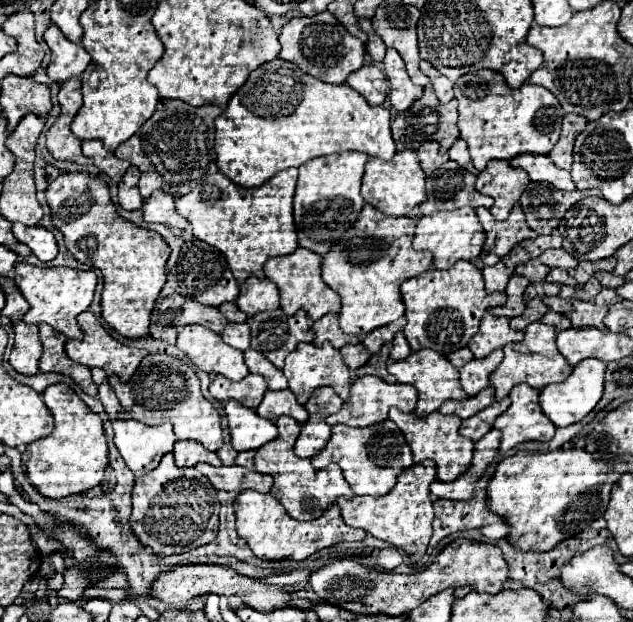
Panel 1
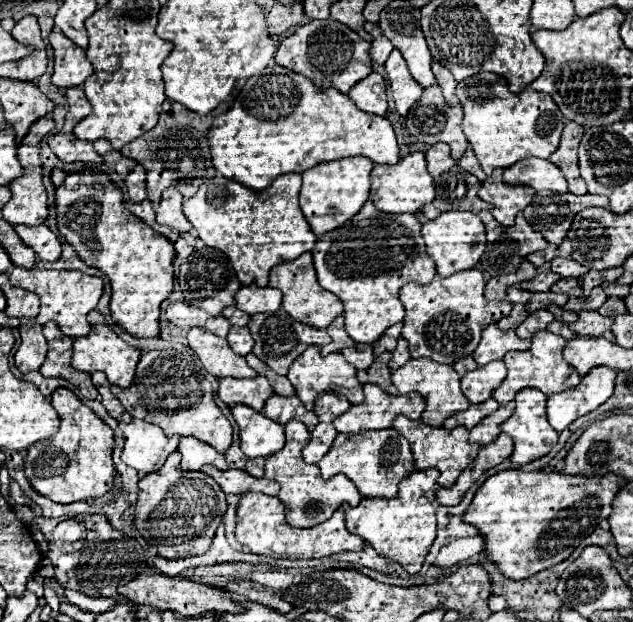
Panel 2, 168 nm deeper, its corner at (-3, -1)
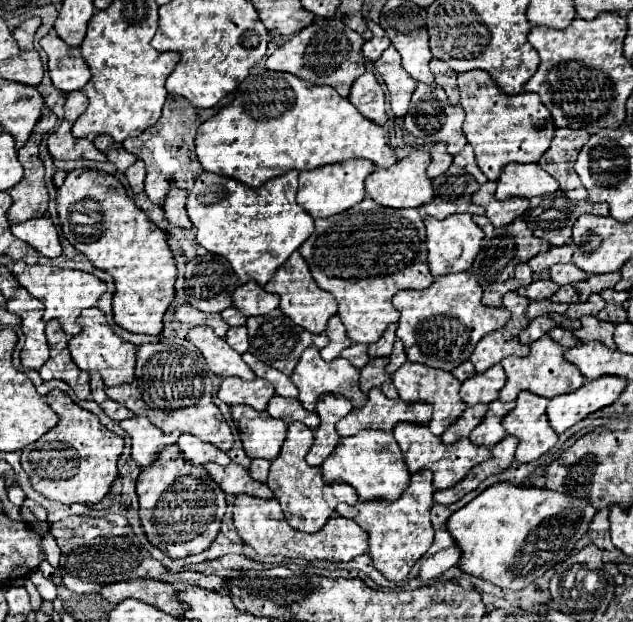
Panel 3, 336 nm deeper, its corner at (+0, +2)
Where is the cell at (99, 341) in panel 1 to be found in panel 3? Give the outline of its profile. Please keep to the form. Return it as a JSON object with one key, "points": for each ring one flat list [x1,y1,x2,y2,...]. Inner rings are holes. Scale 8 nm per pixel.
{"points":[[98,307,92,309,84,309,82,315,78,317,78,325,82,327,82,331,78,335,74,335,68,341,68,349,72,353,74,363,82,369,82,371,98,371,104,379,106,385,122,385,122,383,132,383,134,377,134,365,136,365,136,347,128,341,124,341,122,337,118,337,108,323,100,323,106,321,104,313]]}

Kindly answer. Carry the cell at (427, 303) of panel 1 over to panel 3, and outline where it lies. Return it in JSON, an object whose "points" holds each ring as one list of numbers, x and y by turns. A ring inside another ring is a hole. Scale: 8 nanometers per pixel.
{"points":[[472,273,444,275,420,291,404,289,394,295,394,307,400,311,396,337,404,343,408,361,452,371,470,359,476,343,490,331,502,329,510,319,504,307,482,305,482,287]]}

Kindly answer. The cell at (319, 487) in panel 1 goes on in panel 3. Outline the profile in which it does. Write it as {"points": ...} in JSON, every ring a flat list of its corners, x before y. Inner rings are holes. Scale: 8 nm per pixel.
{"points":[[294,421,288,425,288,435,286,441,282,445,280,455,272,461,270,471,268,471,268,487,274,491,276,499,282,505,282,511,286,515,286,521,292,529,304,531,304,533,314,533,318,529,322,529,328,521,328,517,334,515,334,509,338,503,348,503,348,505,356,505,358,503,358,495,356,491,338,481,338,483,324,483,320,467,310,467,304,457,308,453,308,449,312,447,314,441,314,433,312,429,308,429,304,423]]}

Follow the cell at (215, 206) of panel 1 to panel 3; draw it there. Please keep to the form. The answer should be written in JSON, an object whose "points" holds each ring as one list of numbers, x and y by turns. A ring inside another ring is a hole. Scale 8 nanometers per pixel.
{"points":[[286,171,280,177,274,177,272,181,264,183,258,189,252,189,248,185,242,185,236,179,216,175,216,173,200,173,196,179,192,191,188,193,188,217,196,227,196,241,208,249,210,253,218,253,226,257,238,275,242,283,256,281,260,285,268,283,274,271,284,265,284,261,312,235,314,231,314,219,304,213,304,209,296,203,296,189,298,189,298,171]]}

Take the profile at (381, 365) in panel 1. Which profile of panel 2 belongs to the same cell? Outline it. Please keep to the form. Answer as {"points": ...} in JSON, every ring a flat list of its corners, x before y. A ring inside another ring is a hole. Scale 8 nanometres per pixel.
{"points":[[383,352,381,356,375,358,375,362,371,364,371,368,357,372,357,380,361,384,377,384,379,388,383,388,385,392,389,392,389,394,395,396,397,388,391,384,391,378,389,378,389,368,387,368,389,360,391,360,391,354]]}

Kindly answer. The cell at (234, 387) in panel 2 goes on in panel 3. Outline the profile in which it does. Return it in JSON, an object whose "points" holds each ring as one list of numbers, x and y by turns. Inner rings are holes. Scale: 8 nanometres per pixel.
{"points":[[226,377,218,389,218,399,228,403,228,405,250,405,258,411,264,411,270,397,274,395,274,387,272,383,268,383,266,379,252,379,252,381,244,381,238,377]]}

